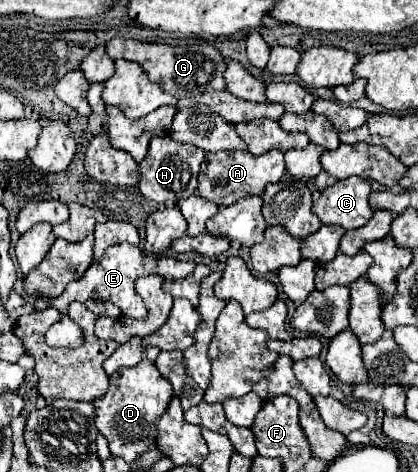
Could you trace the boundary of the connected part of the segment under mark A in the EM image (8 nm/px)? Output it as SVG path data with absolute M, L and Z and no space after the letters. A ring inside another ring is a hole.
M224 150L224 152L214 152L206 154L204 162L200 166L198 174L198 194L204 196L206 200L212 200L218 206L228 206L242 196L248 194L262 194L266 184L278 182L286 170L284 156L280 150L270 150L262 156L254 156L250 152L236 152L236 150Z

